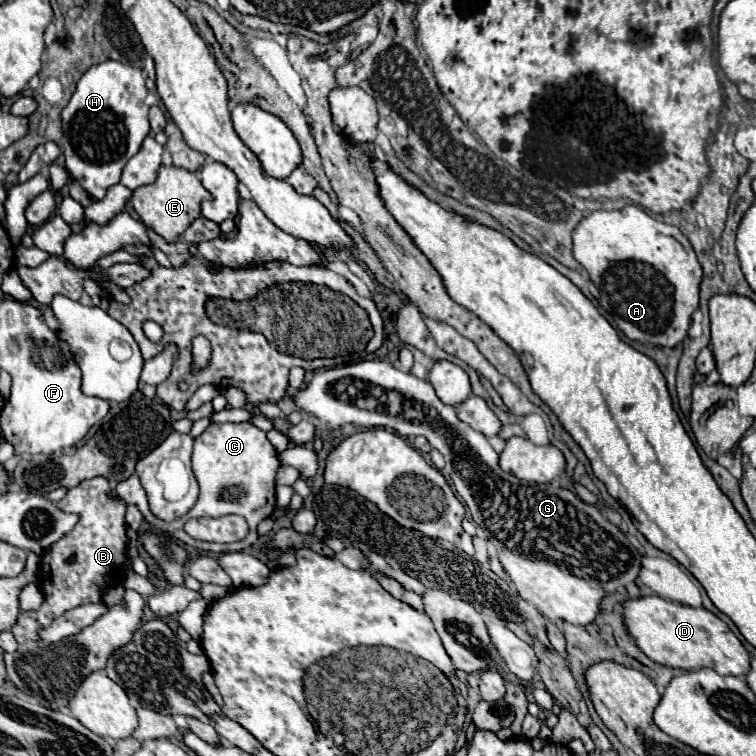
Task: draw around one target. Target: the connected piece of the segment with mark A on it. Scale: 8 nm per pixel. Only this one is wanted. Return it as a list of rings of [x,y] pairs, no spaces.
[[[628,204],[620,210],[596,210],[588,216],[584,216],[578,226],[574,228],[572,232],[572,240],[574,240],[574,258],[586,268],[590,280],[596,284],[596,288],[600,290],[600,306],[614,318],[614,322],[618,324],[618,328],[632,340],[638,340],[638,342],[650,342],[652,346],[668,346],[668,348],[674,348],[676,344],[680,344],[686,336],[688,336],[688,326],[690,326],[690,316],[692,312],[698,308],[698,290],[700,290],[700,278],[702,278],[702,268],[698,264],[698,258],[692,250],[692,244],[688,242],[688,238],[676,228],[676,226],[670,226],[666,222],[660,222],[660,220],[654,220],[652,216],[648,216],[642,208],[634,206],[634,204]]]

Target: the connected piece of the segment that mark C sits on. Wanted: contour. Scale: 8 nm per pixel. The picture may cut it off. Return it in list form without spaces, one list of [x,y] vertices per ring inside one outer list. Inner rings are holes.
[[[226,422],[226,424],[212,424],[194,442],[192,470],[194,470],[194,476],[196,476],[196,480],[200,484],[200,498],[186,516],[182,516],[178,520],[172,520],[172,522],[158,520],[148,508],[148,498],[146,498],[146,492],[144,492],[142,484],[134,484],[134,476],[120,482],[116,486],[116,490],[118,490],[118,494],[120,494],[120,498],[124,502],[136,504],[140,508],[140,512],[144,514],[144,518],[152,526],[156,526],[156,528],[160,528],[164,532],[170,532],[172,536],[176,536],[178,540],[182,540],[182,542],[186,542],[190,546],[196,546],[200,550],[210,550],[210,552],[242,552],[242,550],[250,548],[258,540],[256,526],[264,518],[268,518],[276,508],[276,472],[278,472],[278,468],[280,468],[280,458],[278,458],[276,448],[266,438],[266,432],[262,432],[260,428],[256,428],[250,422],[246,422],[246,424]],[[234,486],[244,490],[244,496],[240,496],[238,502],[228,502],[228,500],[218,498],[218,494],[222,490],[234,488]],[[226,514],[238,514],[248,522],[250,530],[248,530],[246,538],[242,538],[238,542],[230,542],[230,544],[214,544],[214,542],[194,540],[184,532],[184,524],[190,518],[220,518],[220,516],[226,516]]]

